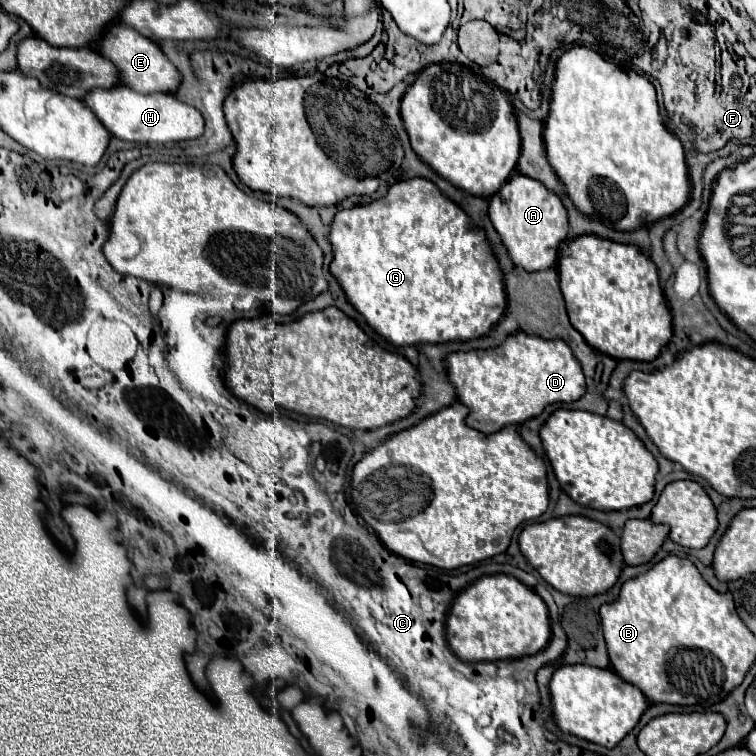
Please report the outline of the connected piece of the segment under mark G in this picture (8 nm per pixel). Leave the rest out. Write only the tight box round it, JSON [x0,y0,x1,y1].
[329,179,505,345]

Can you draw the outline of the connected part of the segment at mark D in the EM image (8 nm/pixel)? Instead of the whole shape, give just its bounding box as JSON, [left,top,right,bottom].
[445,331,585,433]

